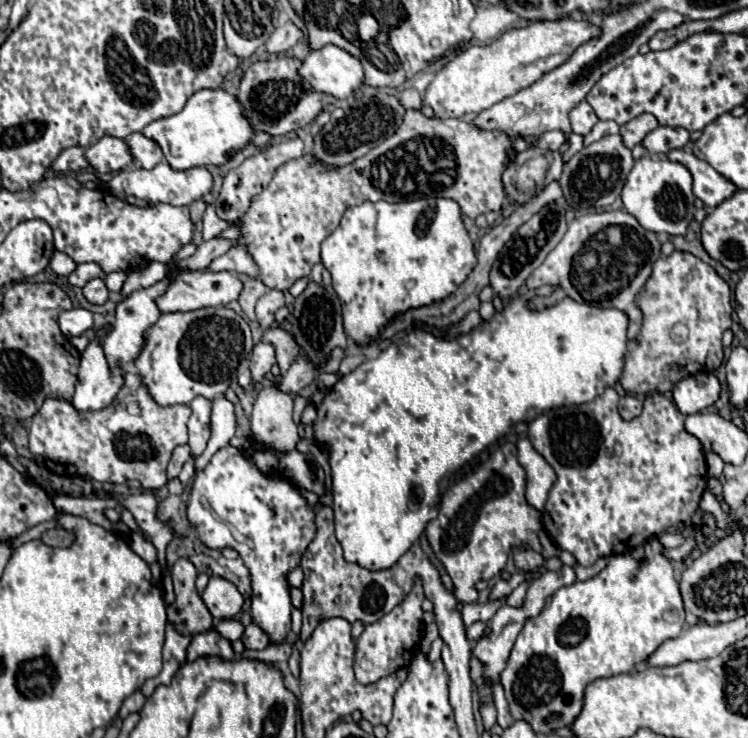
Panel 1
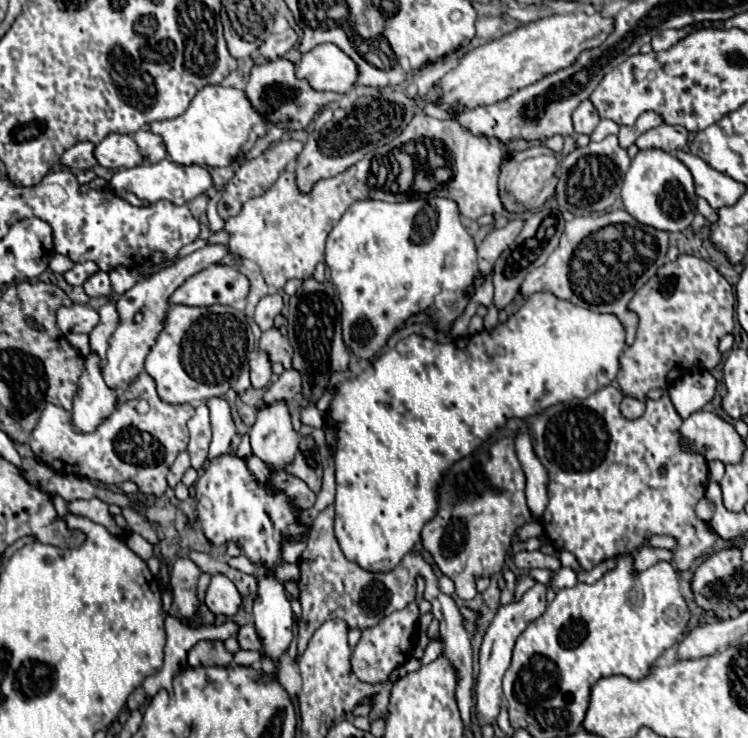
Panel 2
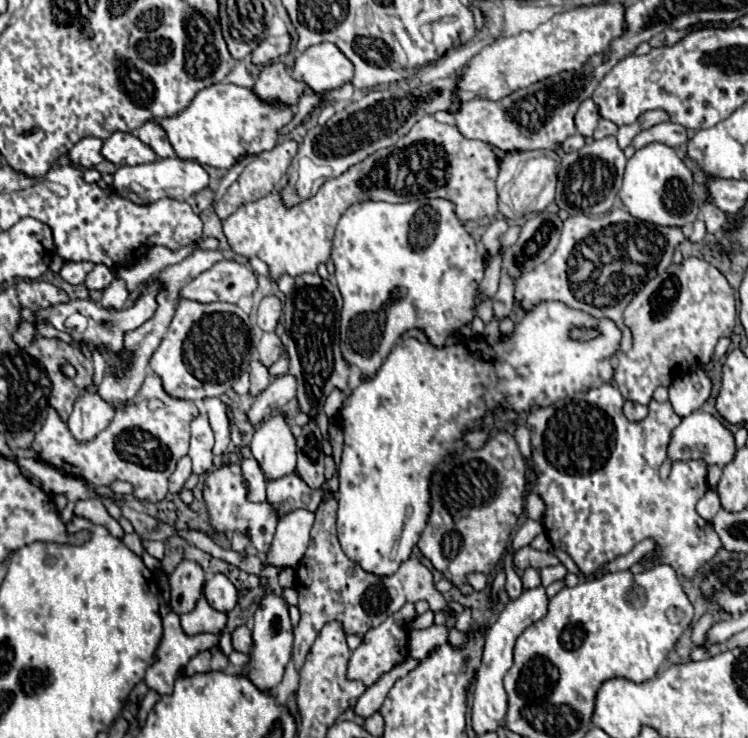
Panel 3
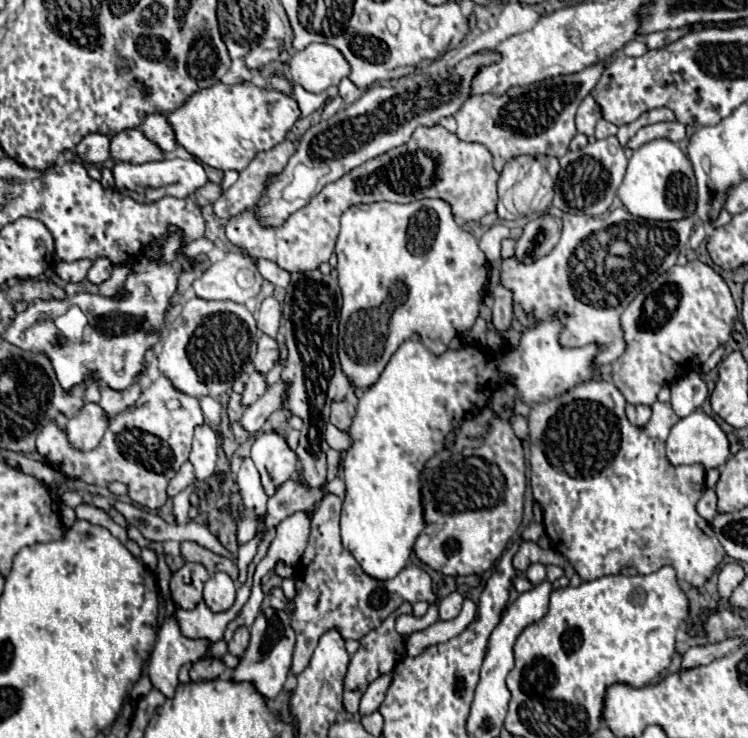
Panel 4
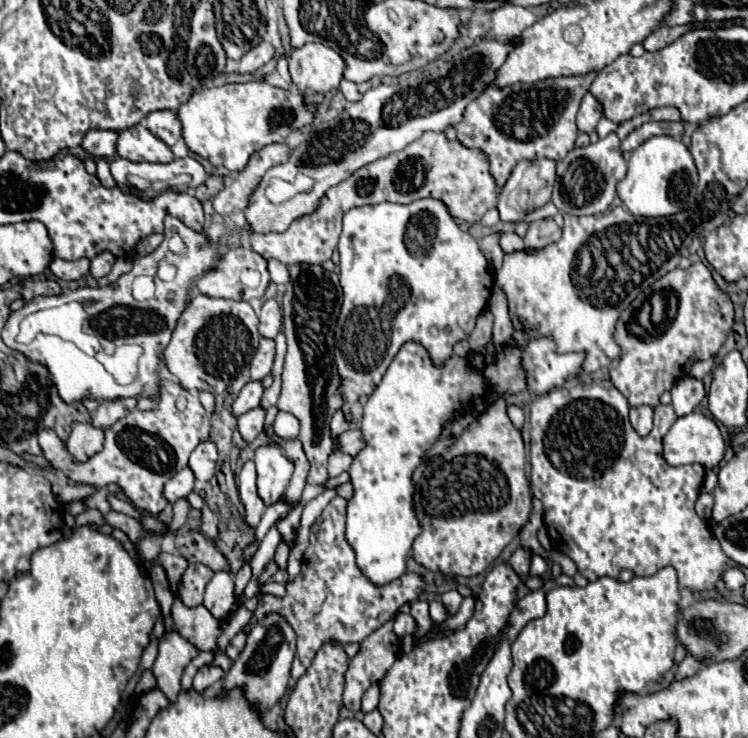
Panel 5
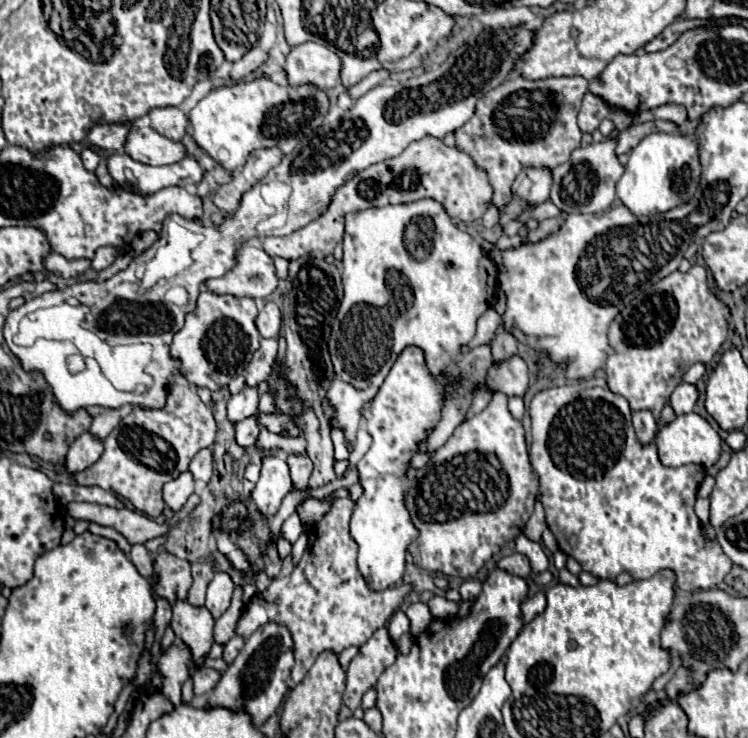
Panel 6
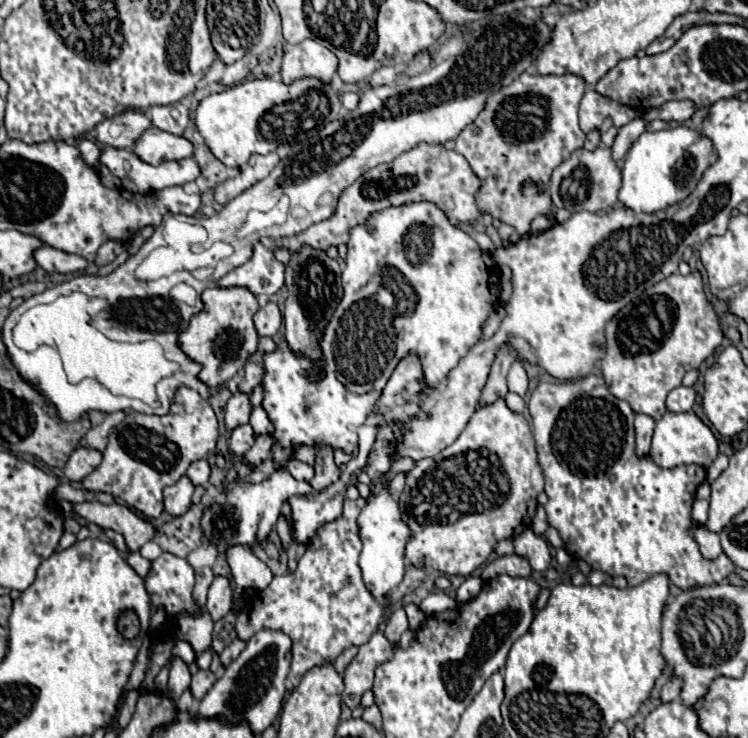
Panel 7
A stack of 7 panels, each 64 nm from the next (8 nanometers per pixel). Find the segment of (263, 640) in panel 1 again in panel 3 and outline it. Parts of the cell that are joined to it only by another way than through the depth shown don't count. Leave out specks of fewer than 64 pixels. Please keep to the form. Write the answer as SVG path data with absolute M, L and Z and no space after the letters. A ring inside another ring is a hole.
M238 626L234 632L232 632L232 646L236 652L244 652L248 654L250 648L252 648L252 632L248 626Z

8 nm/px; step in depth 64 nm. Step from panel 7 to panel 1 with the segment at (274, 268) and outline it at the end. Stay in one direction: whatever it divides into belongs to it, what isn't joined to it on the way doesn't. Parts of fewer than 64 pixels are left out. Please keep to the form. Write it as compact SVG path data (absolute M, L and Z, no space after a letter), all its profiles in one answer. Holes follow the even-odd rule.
M196 270L196 272L184 272L174 278L168 292L158 298L160 312L186 312L186 310L198 310L206 306L226 306L232 300L238 300L244 284L238 280L234 272L212 272L212 270Z

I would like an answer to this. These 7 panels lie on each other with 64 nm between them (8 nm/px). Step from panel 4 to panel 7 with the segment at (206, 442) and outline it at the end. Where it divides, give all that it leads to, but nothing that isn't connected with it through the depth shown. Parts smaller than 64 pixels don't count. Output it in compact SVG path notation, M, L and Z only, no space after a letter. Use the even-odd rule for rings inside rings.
M198 460L198 462L192 462L186 476L192 480L194 486L200 486L200 484L206 484L208 482L208 476L210 476L210 466L206 460Z

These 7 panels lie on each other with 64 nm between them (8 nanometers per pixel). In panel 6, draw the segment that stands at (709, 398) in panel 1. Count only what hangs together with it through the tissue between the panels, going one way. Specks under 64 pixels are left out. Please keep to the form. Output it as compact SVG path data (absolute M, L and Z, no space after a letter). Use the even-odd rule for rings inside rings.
M682 382L682 384L672 392L672 396L670 396L670 406L672 406L672 410L674 410L676 414L688 414L688 412L692 412L696 400L698 400L698 390L696 390L696 386Z

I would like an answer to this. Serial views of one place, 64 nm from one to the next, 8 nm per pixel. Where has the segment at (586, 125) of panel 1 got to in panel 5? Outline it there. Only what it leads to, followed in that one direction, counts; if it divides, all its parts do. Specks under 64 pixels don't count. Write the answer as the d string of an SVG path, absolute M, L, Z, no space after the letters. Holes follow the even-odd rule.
M588 92L584 98L582 98L582 104L580 104L580 112L578 112L578 130L580 132L588 132L592 134L596 130L596 124L598 120L604 116L604 110L602 110L602 104Z

